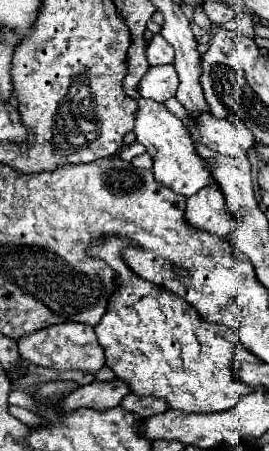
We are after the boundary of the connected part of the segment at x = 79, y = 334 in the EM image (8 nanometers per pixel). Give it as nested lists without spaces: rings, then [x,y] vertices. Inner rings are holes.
[[[66,322],[60,326],[48,326],[44,330],[38,330],[36,334],[28,334],[24,342],[18,346],[20,356],[46,366],[46,368],[56,368],[56,370],[84,370],[84,372],[98,372],[104,366],[104,348],[98,346],[96,334],[92,326],[76,324],[76,322]]]

